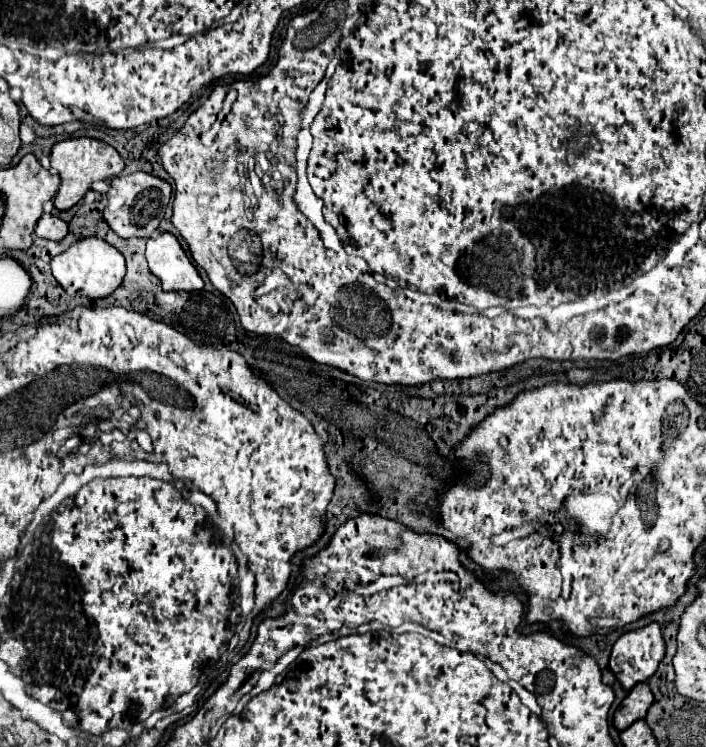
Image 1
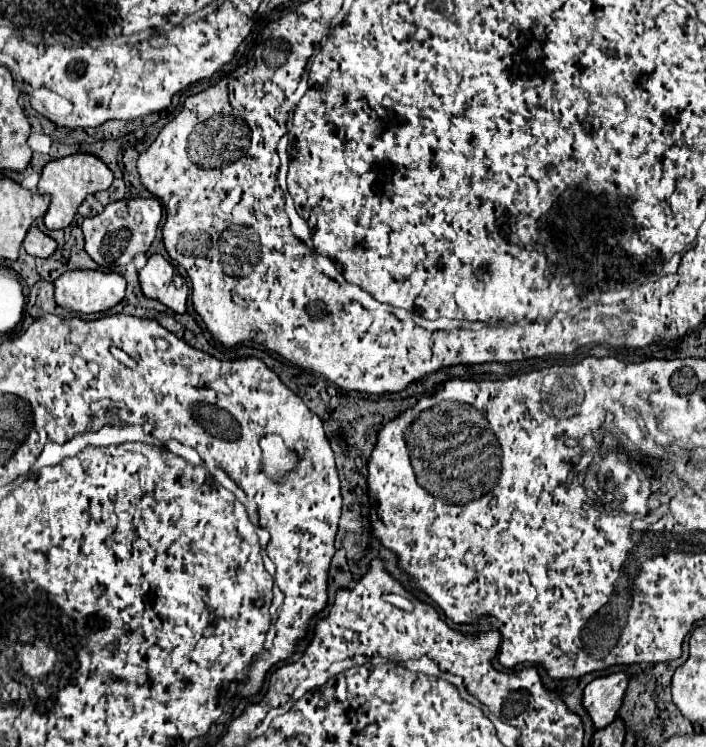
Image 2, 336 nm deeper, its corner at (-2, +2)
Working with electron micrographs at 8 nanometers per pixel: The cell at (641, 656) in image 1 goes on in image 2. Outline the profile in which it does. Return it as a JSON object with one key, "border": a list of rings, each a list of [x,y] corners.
{"border":[[[614,672],[610,676],[602,676],[592,680],[582,694],[582,706],[592,718],[596,730],[608,726],[618,708],[622,706],[622,698],[628,686],[628,676],[624,672]]]}

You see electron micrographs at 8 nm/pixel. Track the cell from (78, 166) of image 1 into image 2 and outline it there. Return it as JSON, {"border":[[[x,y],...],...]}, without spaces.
{"border":[[[74,154],[74,156],[66,156],[60,160],[48,162],[42,168],[42,176],[40,176],[40,182],[36,188],[38,194],[50,194],[50,198],[52,198],[50,208],[44,216],[44,226],[48,230],[66,228],[72,222],[72,218],[74,218],[78,206],[84,202],[84,198],[90,194],[96,194],[100,190],[108,190],[112,180],[114,180],[114,176],[108,170],[108,166],[92,154]]]}

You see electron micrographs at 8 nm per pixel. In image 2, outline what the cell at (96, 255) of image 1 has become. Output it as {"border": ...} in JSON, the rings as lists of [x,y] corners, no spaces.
{"border":[[[74,270],[54,280],[54,288],[56,288],[54,298],[60,308],[66,308],[78,314],[94,314],[94,312],[106,312],[124,300],[126,280],[118,272],[104,274],[100,270]]]}

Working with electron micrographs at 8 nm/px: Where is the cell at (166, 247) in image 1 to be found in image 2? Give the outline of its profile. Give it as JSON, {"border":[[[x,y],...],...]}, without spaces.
{"border":[[[154,254],[148,258],[148,264],[138,272],[140,288],[146,298],[158,300],[170,310],[184,314],[186,312],[186,298],[188,298],[188,288],[174,288],[172,282],[174,276],[174,266],[162,258],[160,254]]]}

